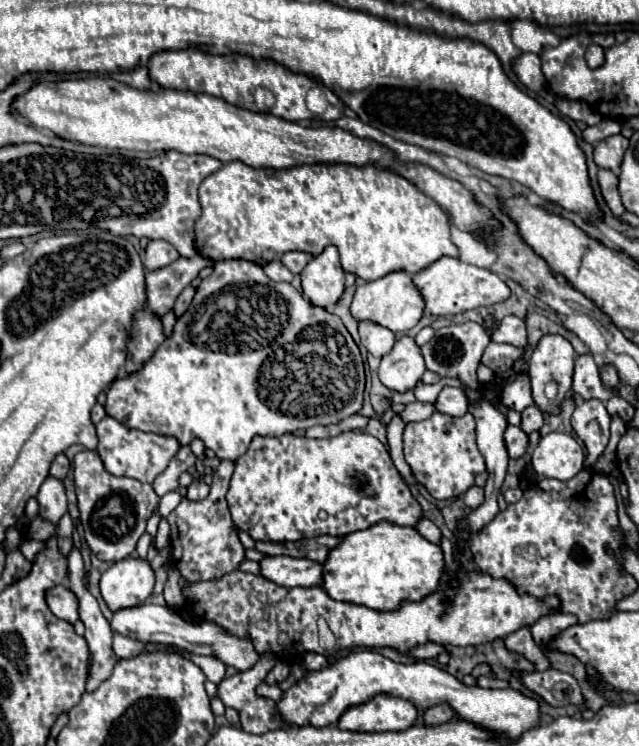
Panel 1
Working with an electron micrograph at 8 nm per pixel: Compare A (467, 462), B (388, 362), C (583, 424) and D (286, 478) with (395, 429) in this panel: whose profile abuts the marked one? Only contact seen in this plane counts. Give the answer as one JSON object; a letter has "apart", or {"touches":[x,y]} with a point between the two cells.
{"A":{"touches":[404,456]},"B":"apart","C":"apart","D":{"touches":[397,468]}}

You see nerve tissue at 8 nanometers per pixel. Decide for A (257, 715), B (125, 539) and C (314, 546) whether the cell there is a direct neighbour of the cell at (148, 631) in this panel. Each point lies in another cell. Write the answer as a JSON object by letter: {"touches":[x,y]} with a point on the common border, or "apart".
{"A":{"touches":[252,666]},"B":"apart","C":"apart"}

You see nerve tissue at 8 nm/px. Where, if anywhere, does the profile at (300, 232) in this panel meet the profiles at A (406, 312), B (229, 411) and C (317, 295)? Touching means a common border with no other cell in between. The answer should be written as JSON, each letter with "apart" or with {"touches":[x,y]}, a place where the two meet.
{"A":{"touches":[387,274]},"B":{"touches":[240,258]},"C":{"touches":[338,255]}}

